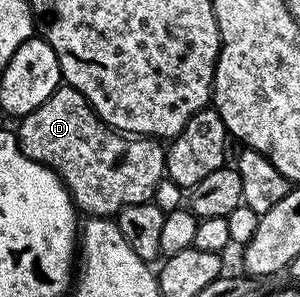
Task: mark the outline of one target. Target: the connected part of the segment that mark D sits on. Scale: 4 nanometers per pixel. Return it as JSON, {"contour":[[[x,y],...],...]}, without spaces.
{"contour":[[[69,84],[59,88],[33,112],[27,112],[19,121],[18,139],[21,150],[29,158],[44,164],[59,176],[72,195],[72,203],[85,217],[112,218],[126,206],[149,203],[158,190],[158,182],[166,172],[166,148],[161,141],[151,136],[129,136],[111,128],[88,105],[88,99]]]}

